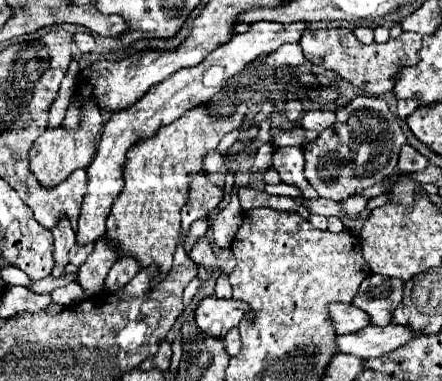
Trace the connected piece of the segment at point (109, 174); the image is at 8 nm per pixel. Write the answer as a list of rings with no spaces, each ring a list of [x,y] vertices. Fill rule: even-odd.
[[[257,21],[249,27],[247,33],[235,33],[227,43],[219,45],[199,65],[179,69],[177,73],[173,73],[165,81],[153,85],[131,107],[115,111],[111,115],[111,119],[103,125],[97,153],[93,157],[93,163],[87,167],[89,187],[87,187],[81,215],[79,215],[77,245],[89,245],[105,233],[105,217],[107,217],[113,201],[121,193],[121,161],[125,161],[125,149],[129,149],[129,145],[133,145],[133,141],[137,141],[137,137],[151,137],[151,133],[157,127],[167,125],[169,121],[175,121],[177,117],[181,117],[181,113],[185,109],[189,109],[189,105],[197,105],[197,101],[211,99],[215,93],[219,93],[219,89],[233,75],[241,73],[249,63],[253,63],[261,55],[273,53],[275,49],[279,49],[285,43],[299,41],[305,27],[307,27],[305,23],[283,25],[283,23],[271,23],[271,21]]]

